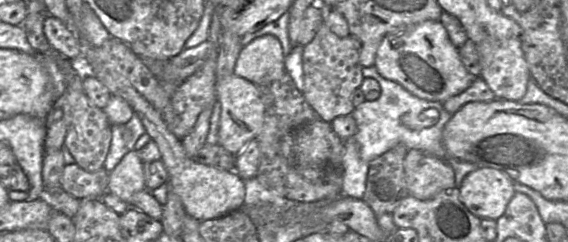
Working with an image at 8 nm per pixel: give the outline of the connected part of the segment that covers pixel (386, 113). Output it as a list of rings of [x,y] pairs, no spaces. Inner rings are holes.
[[[363,67],[362,74],[364,78],[373,78],[380,85],[380,96],[374,101],[365,100],[362,104],[355,107],[351,113],[356,121],[357,132],[354,136],[343,141],[343,155],[341,162],[342,172],[342,194],[355,199],[362,199],[365,189],[368,169],[370,163],[389,151],[393,147],[403,144],[408,150],[420,150],[439,159],[447,161],[455,173],[455,187],[459,188],[464,178],[471,172],[477,170],[479,166],[476,163],[465,162],[451,157],[443,145],[443,130],[447,122],[453,116],[447,112],[443,103],[438,101],[429,101],[419,98],[399,83],[388,80],[381,76],[377,69],[372,67]],[[427,109],[436,109],[439,113],[438,121],[435,125],[420,130],[411,130],[403,125],[401,117],[407,112],[420,114]]]

